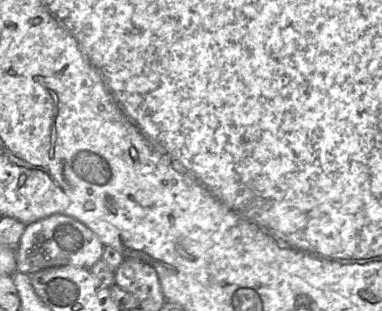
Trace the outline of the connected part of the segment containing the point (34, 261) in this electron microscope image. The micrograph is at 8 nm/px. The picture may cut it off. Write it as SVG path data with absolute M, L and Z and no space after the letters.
M54 214L26 225L16 248L16 270L32 275L40 270L60 266L90 269L102 259L104 245L82 222L63 214Z

